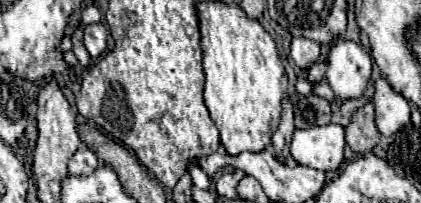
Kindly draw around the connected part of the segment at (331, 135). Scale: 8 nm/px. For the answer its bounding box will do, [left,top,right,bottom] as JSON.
[290,123,344,173]

